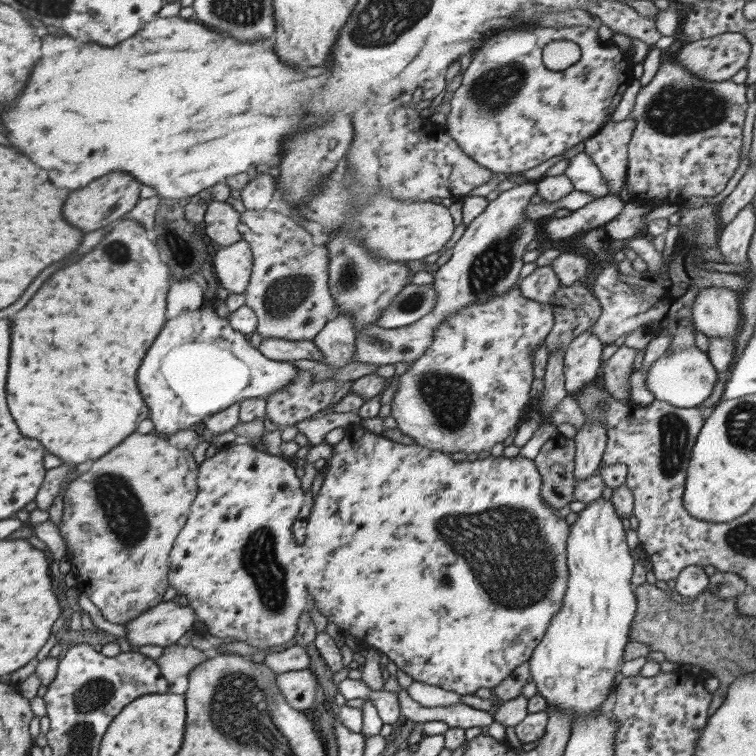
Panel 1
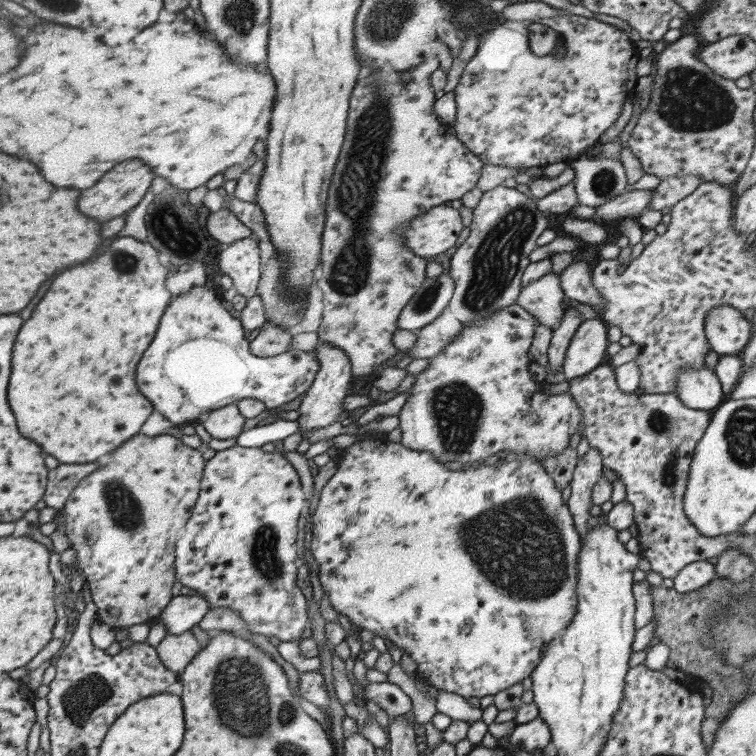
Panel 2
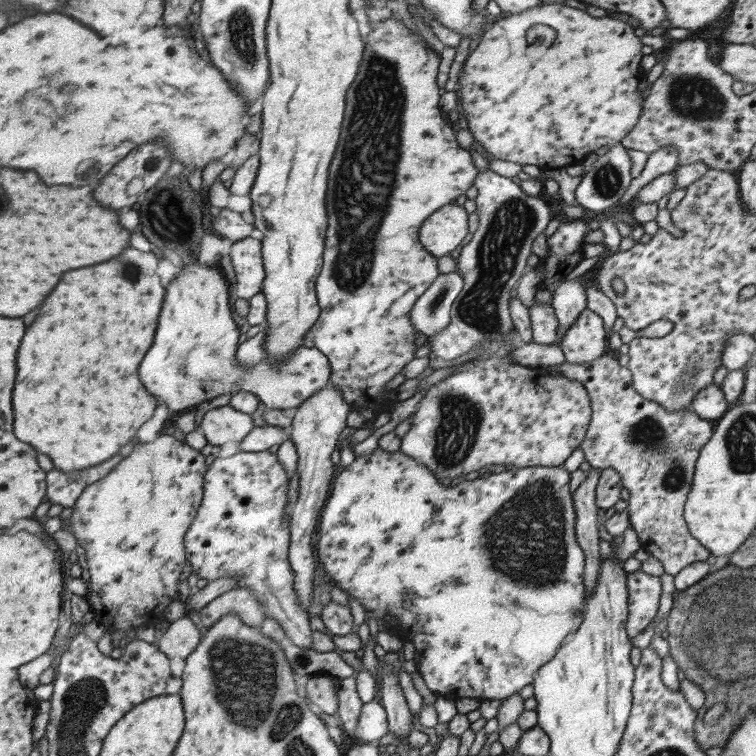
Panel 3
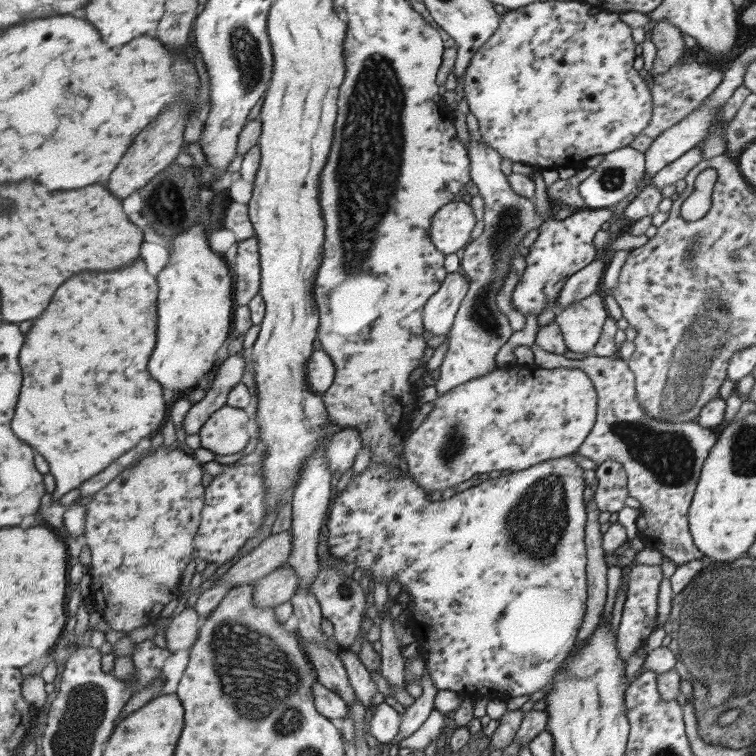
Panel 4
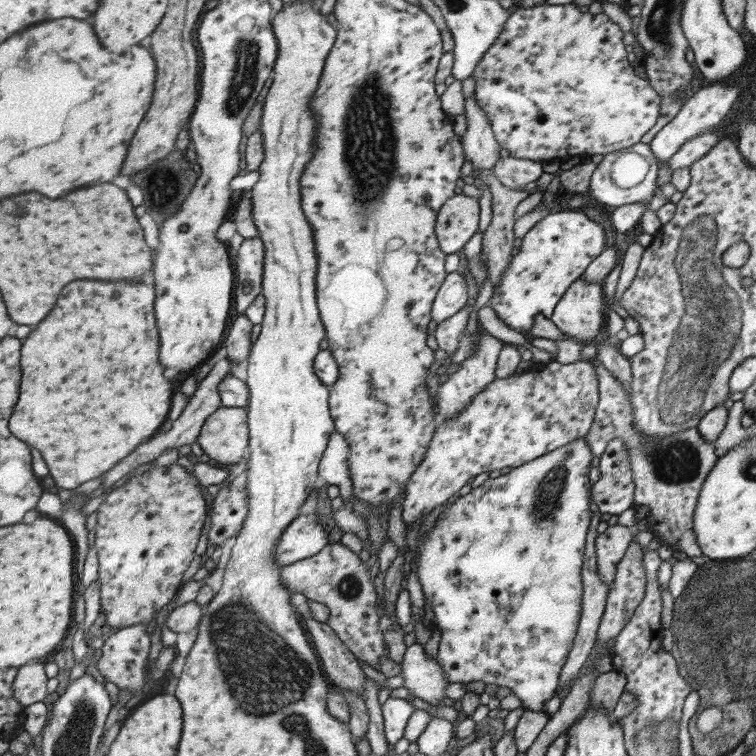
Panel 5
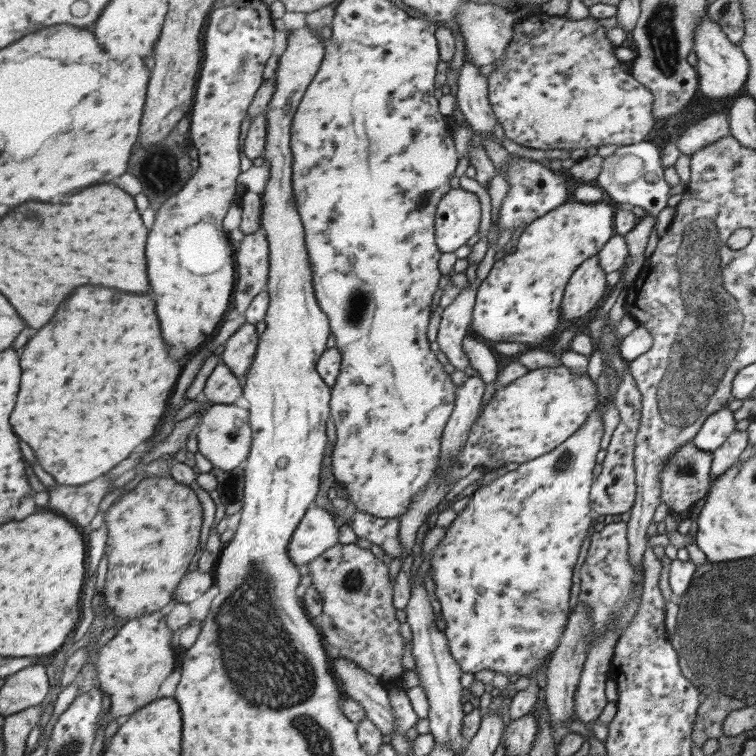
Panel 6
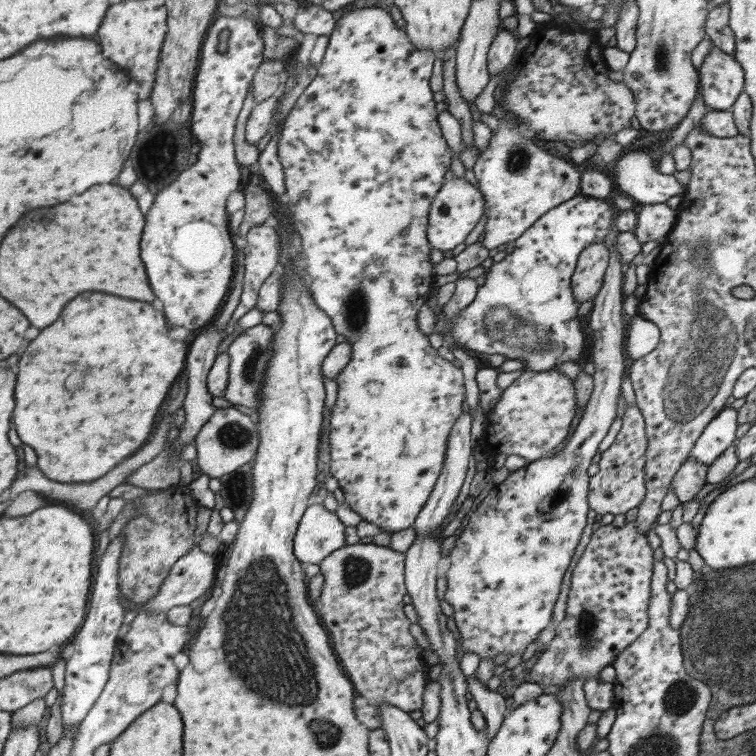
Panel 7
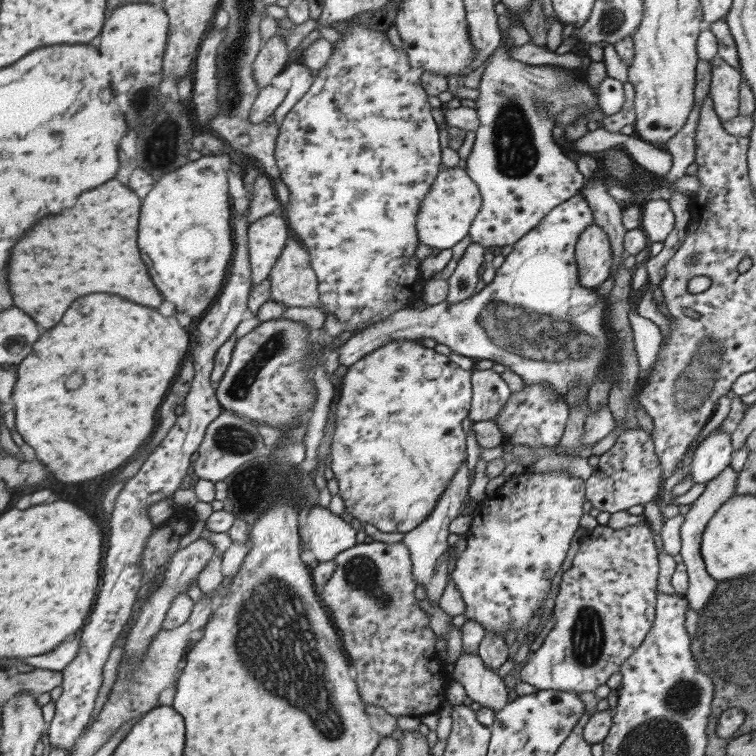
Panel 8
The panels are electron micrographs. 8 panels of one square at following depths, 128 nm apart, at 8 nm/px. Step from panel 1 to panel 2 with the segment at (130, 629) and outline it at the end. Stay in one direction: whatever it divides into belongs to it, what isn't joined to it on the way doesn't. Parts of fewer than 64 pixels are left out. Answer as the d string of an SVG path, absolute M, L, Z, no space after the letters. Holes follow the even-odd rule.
M178 595L163 607L162 612L150 620L151 628L161 627L165 634L182 634L190 630L203 619L207 613L209 602L198 595ZM161 620L161 624L152 624L152 621Z

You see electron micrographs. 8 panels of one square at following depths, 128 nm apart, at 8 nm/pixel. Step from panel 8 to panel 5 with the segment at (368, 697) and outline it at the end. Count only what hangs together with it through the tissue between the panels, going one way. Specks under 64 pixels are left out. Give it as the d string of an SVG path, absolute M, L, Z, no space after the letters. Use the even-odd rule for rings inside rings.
M339 542L326 545L313 557L281 567L279 573L283 586L289 592L302 592L307 600L325 604L329 608L328 626L360 662L377 669L380 657L388 646L384 643L384 632L378 627L378 592L367 562L364 563Z

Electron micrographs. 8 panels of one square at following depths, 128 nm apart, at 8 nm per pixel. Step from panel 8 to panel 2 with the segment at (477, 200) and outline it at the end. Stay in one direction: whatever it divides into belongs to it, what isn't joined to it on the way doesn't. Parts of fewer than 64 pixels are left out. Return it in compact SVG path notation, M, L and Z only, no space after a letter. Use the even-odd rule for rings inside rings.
M438 205L407 224L404 243L416 257L437 257L455 246L463 228L458 209Z

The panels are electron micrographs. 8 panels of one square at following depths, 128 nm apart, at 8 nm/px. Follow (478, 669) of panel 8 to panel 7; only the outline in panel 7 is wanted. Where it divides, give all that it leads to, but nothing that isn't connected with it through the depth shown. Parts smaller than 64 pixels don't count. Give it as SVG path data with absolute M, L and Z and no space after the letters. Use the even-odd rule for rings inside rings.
M473 674L467 678L467 689L477 702L477 709L486 719L485 734L492 741L504 721L504 712L506 712L506 698L498 691L490 691L487 684L482 684Z

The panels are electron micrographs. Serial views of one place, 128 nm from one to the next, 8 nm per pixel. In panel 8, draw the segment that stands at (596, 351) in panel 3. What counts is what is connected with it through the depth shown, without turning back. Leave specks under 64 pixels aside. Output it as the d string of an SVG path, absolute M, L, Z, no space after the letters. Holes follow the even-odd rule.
M593 222L580 233L575 259L578 264L578 281L582 287L596 289L609 278L614 263L610 239L596 223Z

